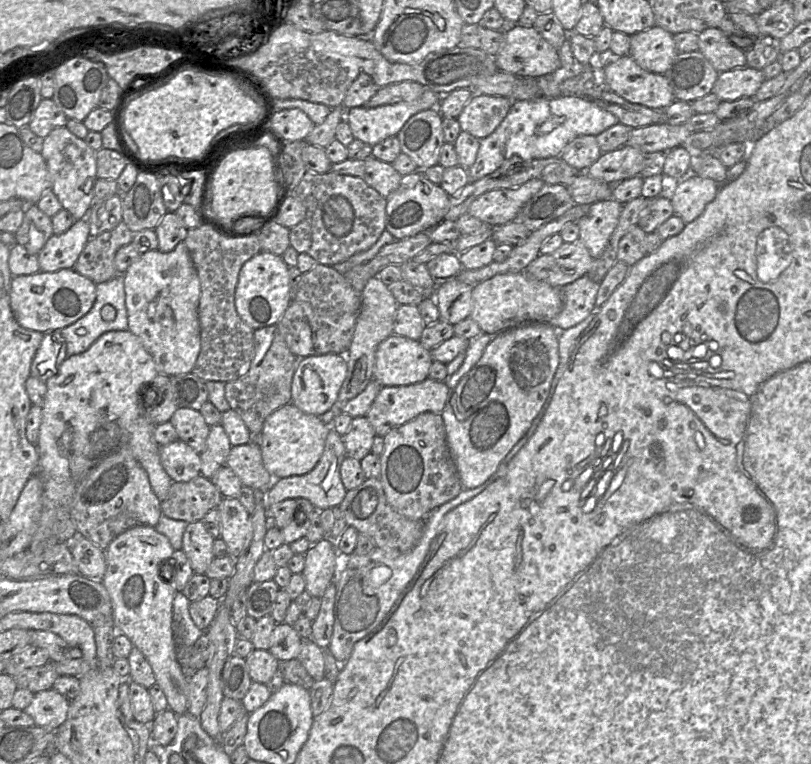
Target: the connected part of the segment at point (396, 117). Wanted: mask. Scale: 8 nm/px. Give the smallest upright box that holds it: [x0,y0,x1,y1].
[345,90,442,146]

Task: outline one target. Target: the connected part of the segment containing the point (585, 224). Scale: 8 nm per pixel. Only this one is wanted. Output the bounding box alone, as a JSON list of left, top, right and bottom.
[578,197,623,259]

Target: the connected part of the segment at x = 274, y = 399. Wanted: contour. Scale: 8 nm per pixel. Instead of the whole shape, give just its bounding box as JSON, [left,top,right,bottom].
[225,324,298,439]

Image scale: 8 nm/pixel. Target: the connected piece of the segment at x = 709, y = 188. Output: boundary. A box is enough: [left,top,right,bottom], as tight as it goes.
[669,174,721,224]

